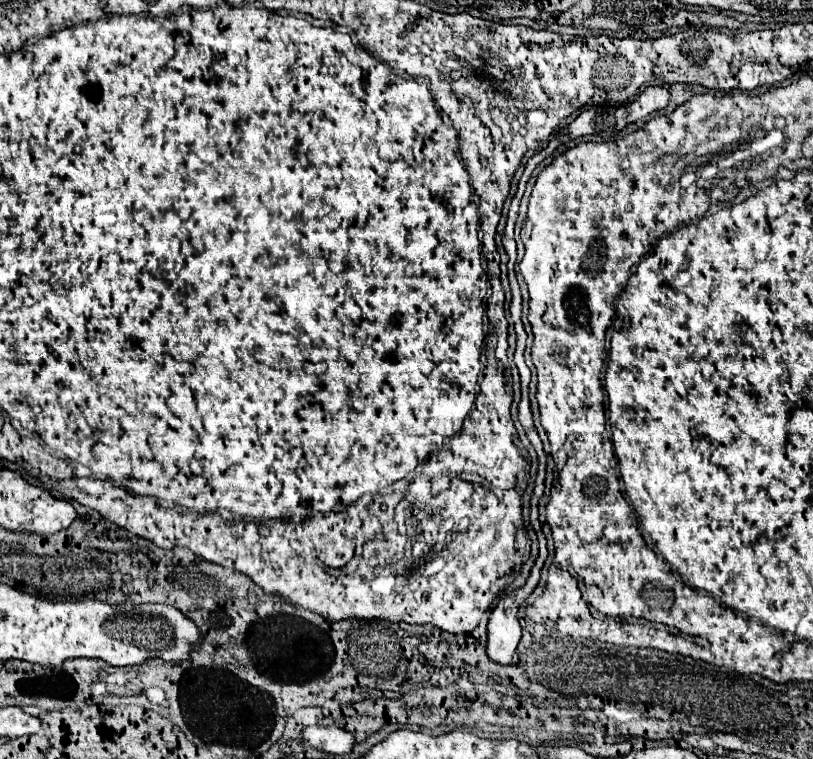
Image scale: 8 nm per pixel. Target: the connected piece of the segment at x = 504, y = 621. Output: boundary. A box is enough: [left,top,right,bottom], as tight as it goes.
[486,604,522,664]

